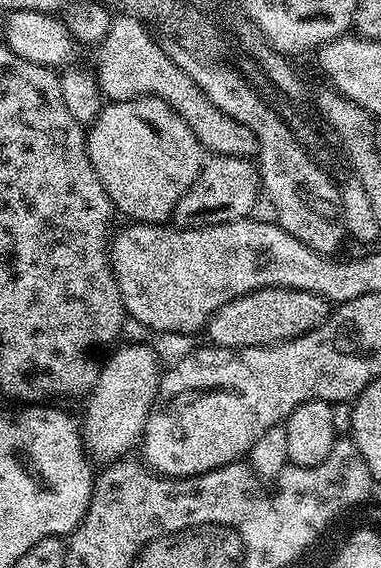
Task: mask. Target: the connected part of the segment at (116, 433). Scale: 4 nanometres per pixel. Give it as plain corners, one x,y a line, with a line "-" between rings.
121,345
105,358
100,379
96,379
96,387
85,398
86,414
80,417
86,456
102,467
111,461
123,460
129,454
126,452
141,442
146,420
158,398
160,368
157,355
146,345

